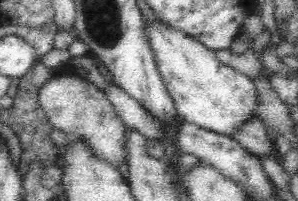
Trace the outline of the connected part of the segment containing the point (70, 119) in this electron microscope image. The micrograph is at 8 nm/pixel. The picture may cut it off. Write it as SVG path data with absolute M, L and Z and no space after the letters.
M69 65L66 68L66 73L58 73L56 75L56 73L52 72L47 82L38 89L37 100L48 115L53 127L62 130L69 137L84 139L84 142L88 143L88 147L92 147L94 155L108 161L108 163L112 163L112 165L116 165L116 168L120 162L126 161L125 136L127 126L116 114L112 103L106 98L105 93L79 74L70 73Z

